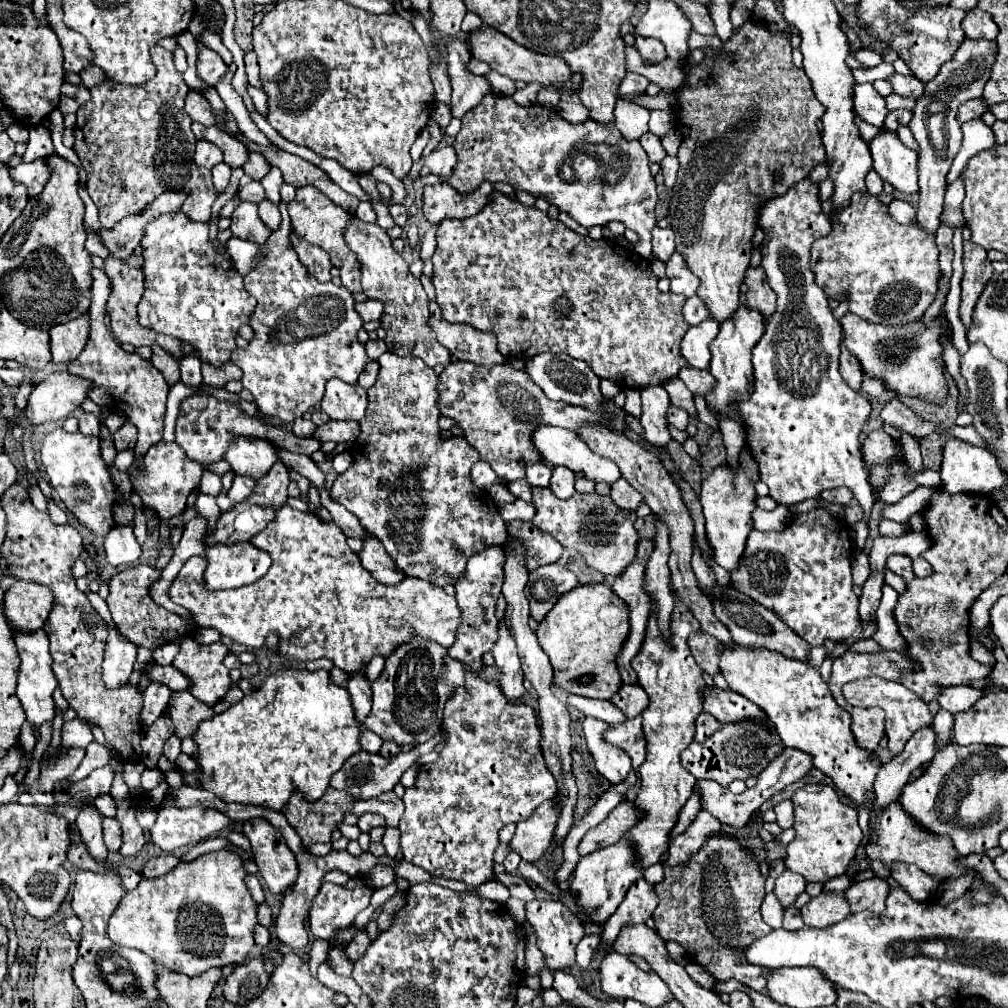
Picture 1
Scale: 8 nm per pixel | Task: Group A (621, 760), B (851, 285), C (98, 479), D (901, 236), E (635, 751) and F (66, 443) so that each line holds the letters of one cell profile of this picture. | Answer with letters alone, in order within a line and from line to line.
A
B D
C F
E

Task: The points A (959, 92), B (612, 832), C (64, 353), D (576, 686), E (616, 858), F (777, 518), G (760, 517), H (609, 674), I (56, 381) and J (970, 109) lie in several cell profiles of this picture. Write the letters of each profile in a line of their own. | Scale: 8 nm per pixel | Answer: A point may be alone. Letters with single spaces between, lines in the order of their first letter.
A
B
C
D H
E
F G
I
J

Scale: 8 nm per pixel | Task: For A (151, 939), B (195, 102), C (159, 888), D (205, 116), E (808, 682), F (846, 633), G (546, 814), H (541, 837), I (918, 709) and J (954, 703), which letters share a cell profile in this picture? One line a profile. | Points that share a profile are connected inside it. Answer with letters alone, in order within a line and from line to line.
A C
B D
E
F
G H
I
J

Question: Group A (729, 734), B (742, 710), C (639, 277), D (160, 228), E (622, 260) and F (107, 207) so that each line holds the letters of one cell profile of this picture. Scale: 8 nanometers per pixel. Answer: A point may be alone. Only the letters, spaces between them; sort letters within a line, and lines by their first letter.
A
B
C E
D
F

